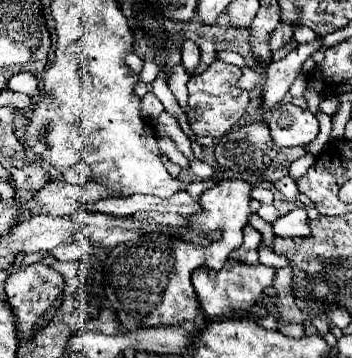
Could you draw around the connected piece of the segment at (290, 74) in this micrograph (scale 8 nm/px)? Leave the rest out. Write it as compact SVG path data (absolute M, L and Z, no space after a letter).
M318 36L314 42L308 44L300 44L296 50L292 50L288 56L284 56L278 62L270 62L268 66L268 76L264 80L262 86L262 94L264 94L264 110L270 110L274 104L278 104L288 88L292 86L292 82L300 76L302 64L312 58L314 52L318 52L322 48L322 36Z

